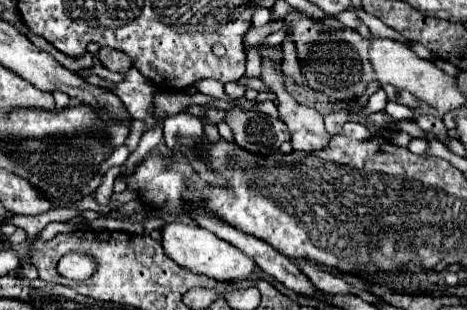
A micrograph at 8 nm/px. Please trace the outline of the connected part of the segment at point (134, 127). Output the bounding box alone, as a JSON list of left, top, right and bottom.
[127,120,146,152]

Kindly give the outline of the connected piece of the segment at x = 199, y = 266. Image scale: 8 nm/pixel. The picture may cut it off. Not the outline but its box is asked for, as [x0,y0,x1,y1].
[163,222,255,282]

